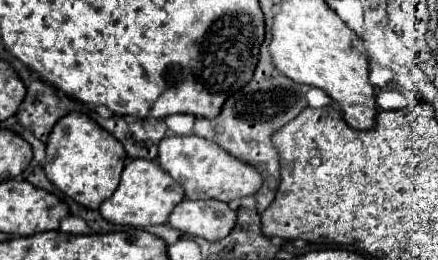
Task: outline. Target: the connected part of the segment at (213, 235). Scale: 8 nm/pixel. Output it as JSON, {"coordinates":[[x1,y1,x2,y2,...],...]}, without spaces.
{"coordinates":[[184,199,178,207,174,207,170,215,170,225,182,233,202,237,208,241,224,239,236,223,236,211,228,207,228,203,206,199,192,201]]}

